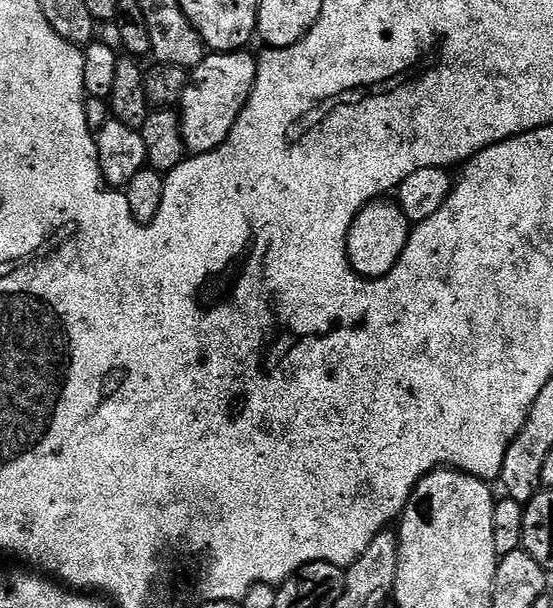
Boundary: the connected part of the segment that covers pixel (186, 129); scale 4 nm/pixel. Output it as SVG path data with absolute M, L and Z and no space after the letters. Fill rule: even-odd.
M213 53L213 63L217 63L217 71L225 71L225 83L221 83L217 91L205 87L205 83L189 83L179 104L181 133L190 156L214 151L229 136L239 117L237 107L245 107L241 99L249 99L245 87L252 87L249 79L241 75L241 63L237 63L237 59L225 59L220 53ZM201 139L209 139L209 143L201 143Z

